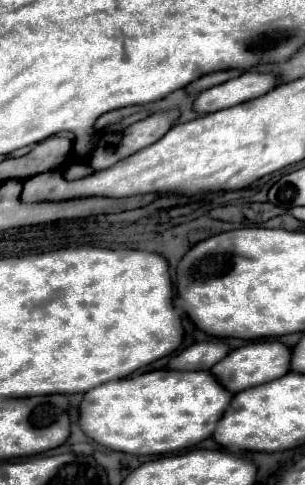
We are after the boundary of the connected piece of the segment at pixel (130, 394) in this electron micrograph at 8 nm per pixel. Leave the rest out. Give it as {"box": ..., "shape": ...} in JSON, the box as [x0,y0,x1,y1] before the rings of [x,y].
{"box":[79,371,231,455],"shape":[[[149,371],[135,377],[109,381],[85,393],[79,405],[79,425],[85,435],[113,451],[133,455],[167,455],[189,449],[211,437],[231,393],[223,391],[209,371]]]}

